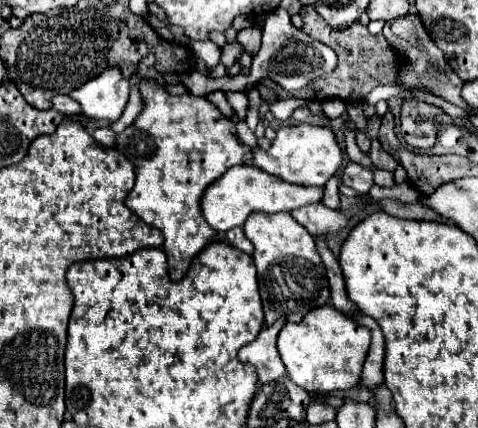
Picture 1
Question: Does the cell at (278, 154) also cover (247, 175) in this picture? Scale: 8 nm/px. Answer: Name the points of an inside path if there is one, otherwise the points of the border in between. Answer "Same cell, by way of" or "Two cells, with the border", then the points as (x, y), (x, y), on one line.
Two cells, with the border (251, 164), (258, 166), (269, 174), (282, 178), (285, 182), (292, 182), (301, 186), (323, 187)

